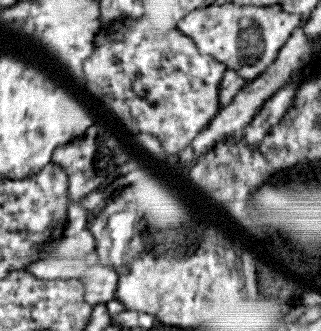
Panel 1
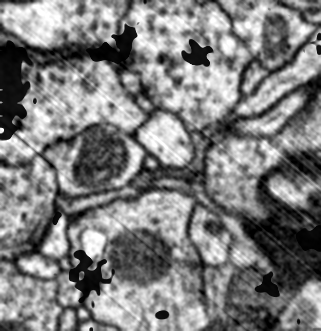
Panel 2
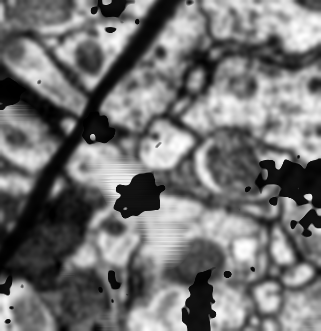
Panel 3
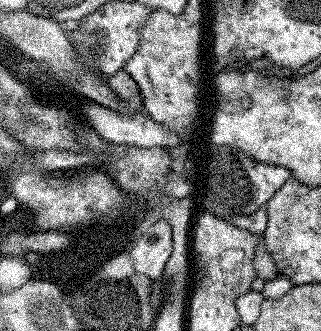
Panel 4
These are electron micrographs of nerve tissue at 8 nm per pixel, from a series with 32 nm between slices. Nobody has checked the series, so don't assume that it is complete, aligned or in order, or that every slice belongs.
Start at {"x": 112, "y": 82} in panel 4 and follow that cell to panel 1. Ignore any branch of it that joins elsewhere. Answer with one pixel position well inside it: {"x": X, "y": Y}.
{"x": 231, "y": 84}

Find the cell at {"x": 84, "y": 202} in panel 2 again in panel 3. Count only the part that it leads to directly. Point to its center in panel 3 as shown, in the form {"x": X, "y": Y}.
{"x": 267, "y": 211}

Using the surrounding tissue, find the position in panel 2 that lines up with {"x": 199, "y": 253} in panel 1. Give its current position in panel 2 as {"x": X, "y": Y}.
{"x": 164, "y": 282}

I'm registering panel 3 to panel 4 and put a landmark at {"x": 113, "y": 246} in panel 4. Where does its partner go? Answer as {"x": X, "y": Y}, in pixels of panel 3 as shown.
{"x": 72, "y": 236}

